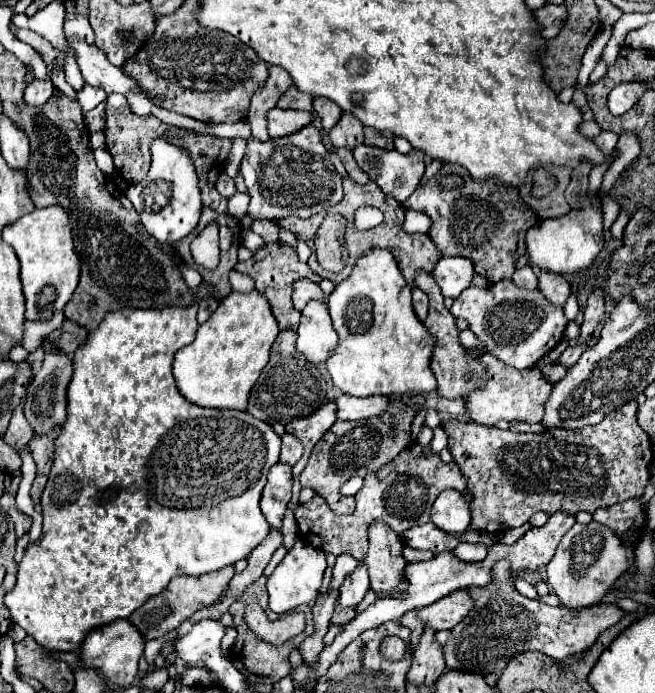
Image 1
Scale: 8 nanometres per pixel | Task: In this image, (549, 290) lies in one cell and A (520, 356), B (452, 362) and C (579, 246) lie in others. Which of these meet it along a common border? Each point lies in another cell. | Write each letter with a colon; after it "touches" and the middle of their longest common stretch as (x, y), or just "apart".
A: touches (547, 299)
B: apart
C: touches (552, 272)

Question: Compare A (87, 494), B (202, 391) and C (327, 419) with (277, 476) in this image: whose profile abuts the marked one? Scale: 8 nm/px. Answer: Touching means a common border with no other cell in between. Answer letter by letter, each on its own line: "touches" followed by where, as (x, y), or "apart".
A: touches (260, 497)
B: apart
C: touches (292, 474)

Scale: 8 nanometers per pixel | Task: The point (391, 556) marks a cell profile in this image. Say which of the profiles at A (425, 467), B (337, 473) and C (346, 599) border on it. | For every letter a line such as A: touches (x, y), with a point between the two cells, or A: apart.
A: touches (368, 534)
B: apart
C: touches (367, 572)

